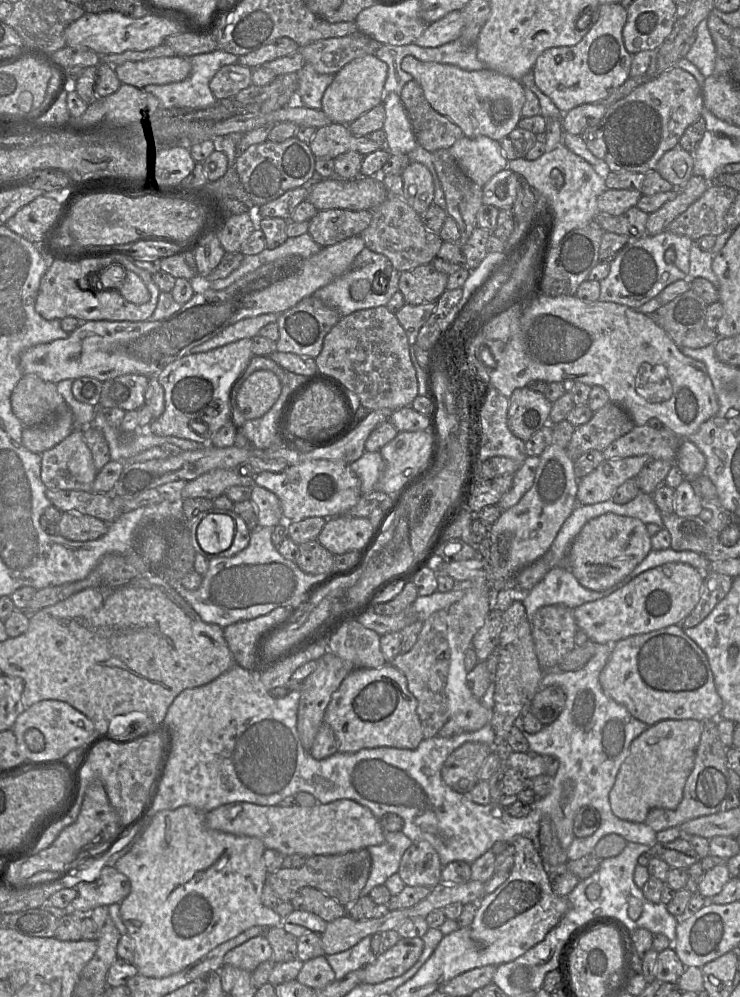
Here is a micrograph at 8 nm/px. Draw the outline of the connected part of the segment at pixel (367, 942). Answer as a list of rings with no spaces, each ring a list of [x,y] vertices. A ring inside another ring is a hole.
[[[366,936],[359,943],[346,951],[326,955],[336,980],[344,978],[349,972],[364,968],[376,956],[371,950],[371,936]]]

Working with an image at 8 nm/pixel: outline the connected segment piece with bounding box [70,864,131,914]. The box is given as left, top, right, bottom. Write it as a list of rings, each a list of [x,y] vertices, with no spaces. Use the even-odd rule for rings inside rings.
[[[106,864],[96,880],[79,882],[75,888],[78,895],[71,902],[70,910],[74,913],[89,914],[98,906],[121,903],[129,895],[131,883],[115,866]]]

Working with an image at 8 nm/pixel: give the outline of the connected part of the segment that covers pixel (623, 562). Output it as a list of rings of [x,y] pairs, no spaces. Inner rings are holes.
[[[606,513],[589,520],[572,542],[567,567],[579,583],[593,591],[603,591],[621,582],[650,553],[651,536],[641,520]]]

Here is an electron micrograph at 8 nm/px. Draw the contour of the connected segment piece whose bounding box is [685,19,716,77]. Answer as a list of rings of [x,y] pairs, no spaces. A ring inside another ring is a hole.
[[[703,19],[697,28],[697,38],[685,58],[694,64],[704,77],[713,74],[716,64],[716,48],[709,31],[707,19]]]

